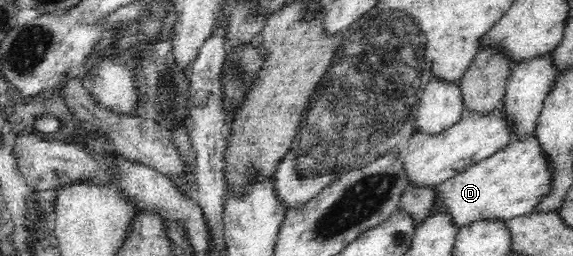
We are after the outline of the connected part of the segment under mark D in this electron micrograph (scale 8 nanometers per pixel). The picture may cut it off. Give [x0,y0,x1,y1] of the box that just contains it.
[435,136,553,227]

